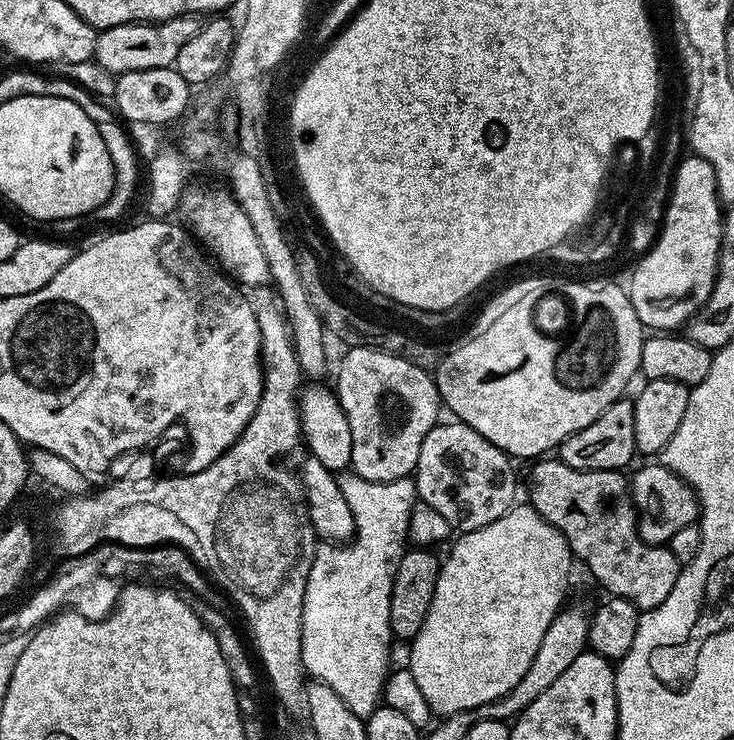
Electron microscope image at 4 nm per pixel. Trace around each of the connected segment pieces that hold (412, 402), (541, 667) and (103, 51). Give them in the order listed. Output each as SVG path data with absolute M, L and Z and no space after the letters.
M349 347L334 380L335 394L350 422L351 471L370 482L411 477L422 450L422 438L441 419L442 401L435 379L401 355L378 348Z
M570 604L561 607L554 622L550 622L550 630L546 630L546 638L542 638L542 646L538 646L538 654L530 666L530 670L526 670L522 682L518 682L518 686L514 686L514 690L510 694L476 709L475 719L494 718L495 720L511 721L525 708L528 708L530 702L534 702L534 698L538 698L538 694L542 694L542 690L547 690L574 663L574 658L578 658L586 651L592 612L584 604Z
M179 16L173 20L164 20L160 24L146 24L137 22L134 24L123 24L122 26L114 26L113 28L103 29L96 37L96 50L94 59L97 64L104 67L107 72L117 77L123 72L130 70L154 70L155 68L173 67L178 58L178 53L182 51L182 46L186 46L186 42L190 42L190 38L194 38L194 34L200 29L201 21L194 16Z

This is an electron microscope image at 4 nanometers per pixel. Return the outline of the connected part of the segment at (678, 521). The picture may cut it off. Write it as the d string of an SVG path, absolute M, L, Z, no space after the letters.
M648 462L645 468L640 468L636 473L630 476L632 501L638 509L640 536L648 544L667 545L670 538L682 526L690 526L697 523L700 514L700 505L696 498L696 491L685 482L678 474L674 474L662 462Z

